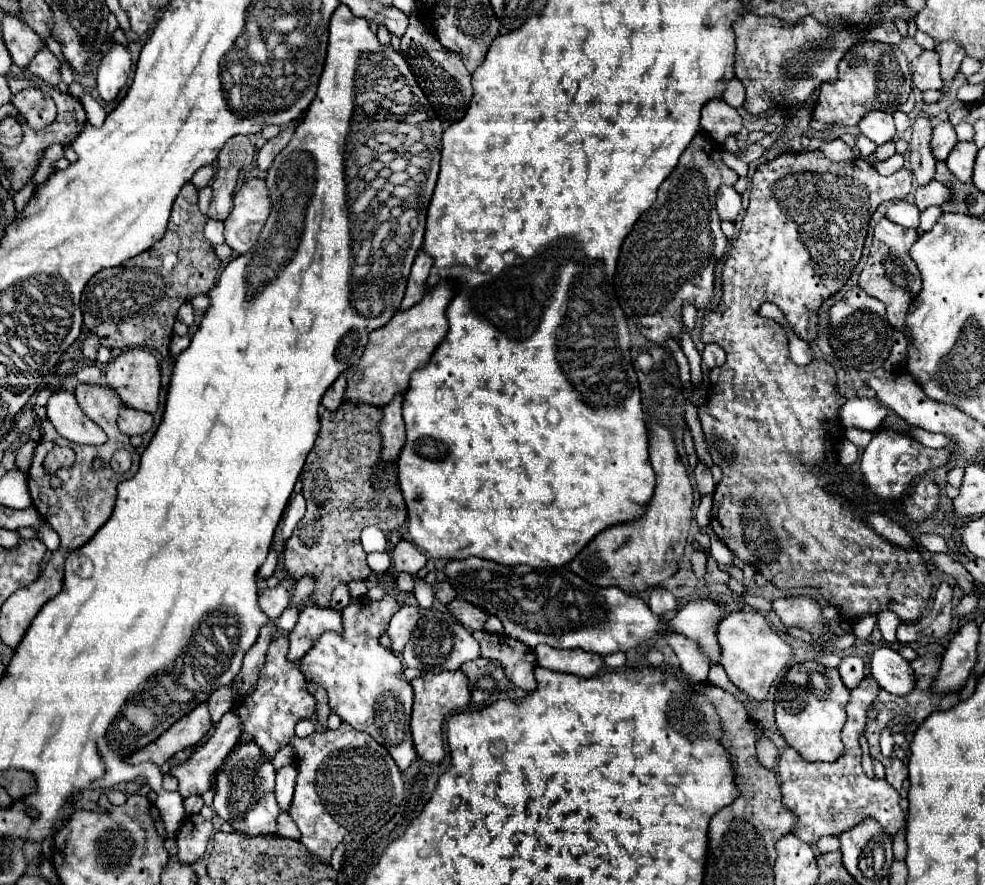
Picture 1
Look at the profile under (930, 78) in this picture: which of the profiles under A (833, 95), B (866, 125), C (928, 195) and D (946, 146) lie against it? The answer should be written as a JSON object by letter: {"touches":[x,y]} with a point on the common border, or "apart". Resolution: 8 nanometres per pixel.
{"A":{"touches":[911,73]},"B":"apart","C":"apart","D":"apart"}

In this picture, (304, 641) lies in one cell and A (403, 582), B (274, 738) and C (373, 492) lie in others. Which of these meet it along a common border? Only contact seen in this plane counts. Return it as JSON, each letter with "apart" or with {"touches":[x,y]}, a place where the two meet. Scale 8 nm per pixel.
{"A":"apart","B":{"touches":[288,650]},"C":{"touches":[319,605]}}

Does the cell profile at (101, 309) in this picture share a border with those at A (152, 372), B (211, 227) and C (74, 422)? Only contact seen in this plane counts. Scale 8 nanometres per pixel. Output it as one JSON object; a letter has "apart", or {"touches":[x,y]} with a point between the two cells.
{"A":{"touches":[144,348]},"B":{"touches":[204,235]},"C":"apart"}

